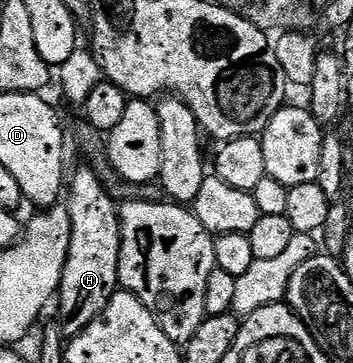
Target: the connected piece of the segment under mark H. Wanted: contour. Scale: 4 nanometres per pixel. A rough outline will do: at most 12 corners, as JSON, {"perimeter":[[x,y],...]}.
{"perimeter":[[94,170],[66,192],[58,293],[71,338],[118,290],[120,209]]}

